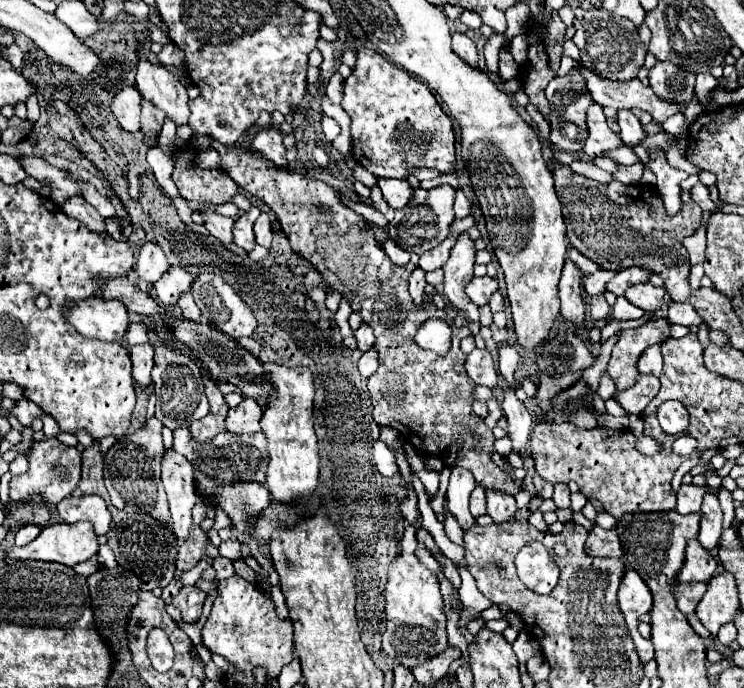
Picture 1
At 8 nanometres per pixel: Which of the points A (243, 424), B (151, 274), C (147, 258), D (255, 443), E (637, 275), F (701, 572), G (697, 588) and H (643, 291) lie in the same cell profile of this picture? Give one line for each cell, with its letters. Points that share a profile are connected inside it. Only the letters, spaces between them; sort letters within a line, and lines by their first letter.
A
B C
D
E
F
G
H

